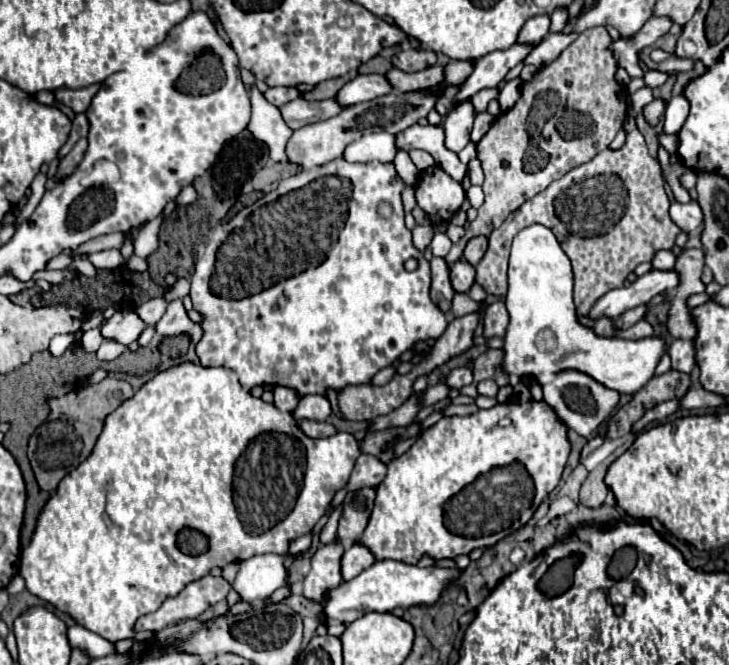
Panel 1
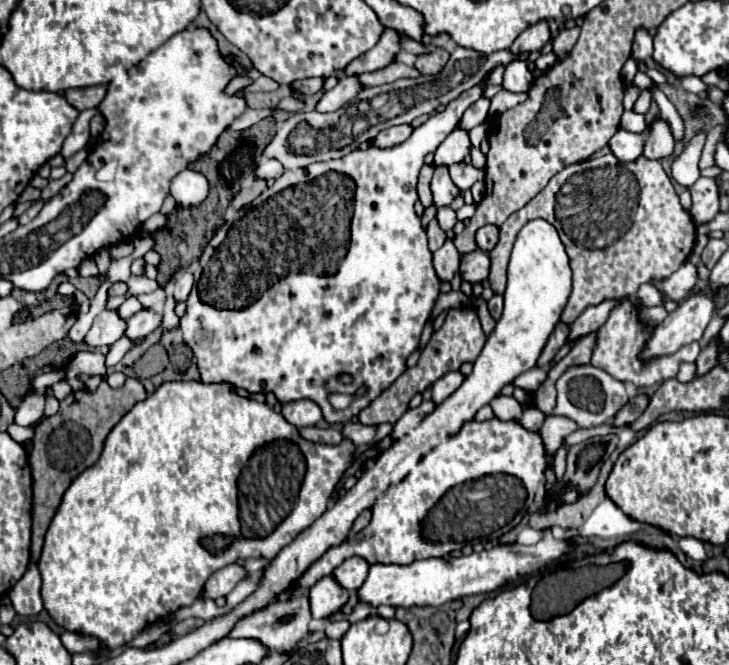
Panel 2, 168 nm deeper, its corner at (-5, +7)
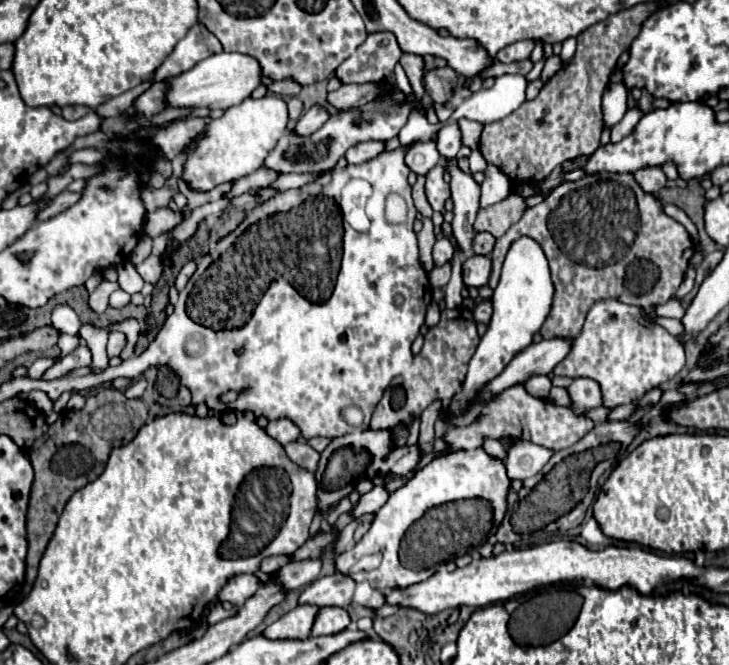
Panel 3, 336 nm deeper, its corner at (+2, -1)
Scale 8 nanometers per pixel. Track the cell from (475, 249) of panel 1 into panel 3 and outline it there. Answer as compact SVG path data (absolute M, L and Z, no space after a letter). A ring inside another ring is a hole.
M476 233L474 241L472 241L472 249L476 255L490 255L490 251L494 249L494 237L490 233Z

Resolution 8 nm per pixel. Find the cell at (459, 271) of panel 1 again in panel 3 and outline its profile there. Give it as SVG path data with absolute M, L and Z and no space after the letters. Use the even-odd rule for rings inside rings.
M474 255L474 257L466 259L464 261L464 267L462 267L464 285L468 285L468 287L484 287L488 283L490 271L492 271L490 257Z

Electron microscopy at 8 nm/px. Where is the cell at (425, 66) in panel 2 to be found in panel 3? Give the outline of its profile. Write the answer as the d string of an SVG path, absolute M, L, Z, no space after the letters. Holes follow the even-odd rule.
M450 67L432 69L432 71L426 71L424 75L424 89L434 103L446 103L452 97L458 83L460 83L460 77Z

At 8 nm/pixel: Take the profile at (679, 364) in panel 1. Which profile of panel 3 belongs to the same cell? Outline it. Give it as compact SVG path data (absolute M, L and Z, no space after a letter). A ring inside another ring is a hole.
M606 299L588 311L582 333L574 339L564 361L554 367L554 373L594 379L602 389L604 407L616 407L638 401L647 391L676 377L684 365L684 347L664 327L650 321L640 307Z

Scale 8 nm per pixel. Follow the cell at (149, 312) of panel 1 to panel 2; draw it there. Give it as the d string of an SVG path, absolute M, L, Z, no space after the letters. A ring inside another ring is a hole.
M139 311L137 315L133 315L127 321L127 329L125 329L125 337L129 337L131 341L137 341L139 337L149 335L159 323L161 323L161 315L155 311Z

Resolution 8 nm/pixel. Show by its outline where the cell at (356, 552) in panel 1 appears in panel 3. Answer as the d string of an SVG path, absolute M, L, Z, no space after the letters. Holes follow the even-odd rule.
M334 573L328 577L320 577L314 583L310 583L302 595L300 603L308 605L336 605L336 607L346 607L352 603L356 583L342 573Z

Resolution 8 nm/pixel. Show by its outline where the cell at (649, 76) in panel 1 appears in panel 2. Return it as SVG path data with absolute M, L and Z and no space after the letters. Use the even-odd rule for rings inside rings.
M641 91L637 101L635 101L635 105L633 105L633 111L645 115L649 111L649 107L651 107L651 93L649 91Z

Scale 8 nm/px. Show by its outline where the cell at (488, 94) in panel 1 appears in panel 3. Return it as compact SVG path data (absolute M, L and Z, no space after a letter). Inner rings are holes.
M458 123L442 125L442 129L438 131L438 137L436 137L436 143L438 143L438 151L440 151L442 157L446 157L446 159L456 157L458 149L462 147L460 125Z

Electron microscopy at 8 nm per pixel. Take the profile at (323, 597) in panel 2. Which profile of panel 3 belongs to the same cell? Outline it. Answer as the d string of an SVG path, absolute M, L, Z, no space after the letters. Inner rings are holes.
M320 607L314 619L312 635L332 635L346 629L350 617L342 607Z

